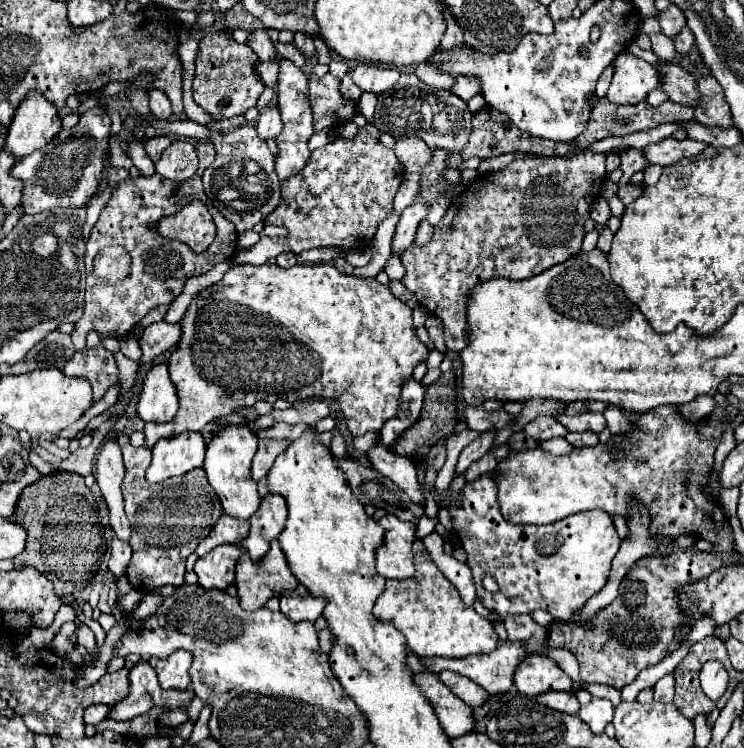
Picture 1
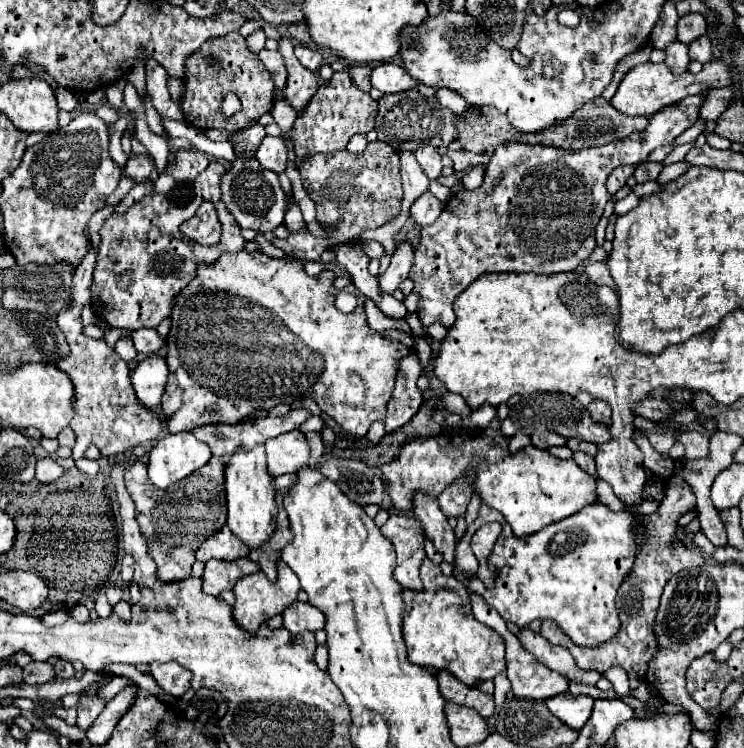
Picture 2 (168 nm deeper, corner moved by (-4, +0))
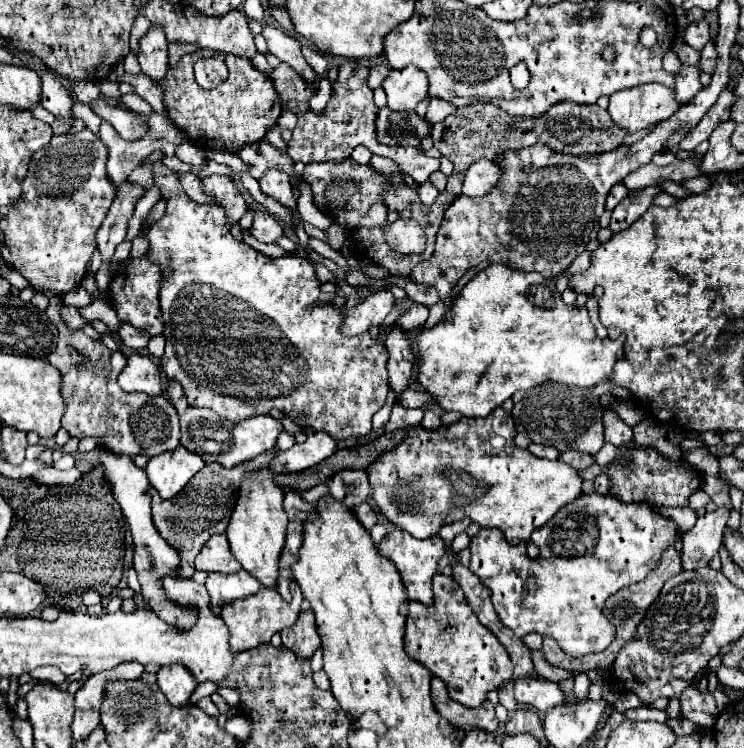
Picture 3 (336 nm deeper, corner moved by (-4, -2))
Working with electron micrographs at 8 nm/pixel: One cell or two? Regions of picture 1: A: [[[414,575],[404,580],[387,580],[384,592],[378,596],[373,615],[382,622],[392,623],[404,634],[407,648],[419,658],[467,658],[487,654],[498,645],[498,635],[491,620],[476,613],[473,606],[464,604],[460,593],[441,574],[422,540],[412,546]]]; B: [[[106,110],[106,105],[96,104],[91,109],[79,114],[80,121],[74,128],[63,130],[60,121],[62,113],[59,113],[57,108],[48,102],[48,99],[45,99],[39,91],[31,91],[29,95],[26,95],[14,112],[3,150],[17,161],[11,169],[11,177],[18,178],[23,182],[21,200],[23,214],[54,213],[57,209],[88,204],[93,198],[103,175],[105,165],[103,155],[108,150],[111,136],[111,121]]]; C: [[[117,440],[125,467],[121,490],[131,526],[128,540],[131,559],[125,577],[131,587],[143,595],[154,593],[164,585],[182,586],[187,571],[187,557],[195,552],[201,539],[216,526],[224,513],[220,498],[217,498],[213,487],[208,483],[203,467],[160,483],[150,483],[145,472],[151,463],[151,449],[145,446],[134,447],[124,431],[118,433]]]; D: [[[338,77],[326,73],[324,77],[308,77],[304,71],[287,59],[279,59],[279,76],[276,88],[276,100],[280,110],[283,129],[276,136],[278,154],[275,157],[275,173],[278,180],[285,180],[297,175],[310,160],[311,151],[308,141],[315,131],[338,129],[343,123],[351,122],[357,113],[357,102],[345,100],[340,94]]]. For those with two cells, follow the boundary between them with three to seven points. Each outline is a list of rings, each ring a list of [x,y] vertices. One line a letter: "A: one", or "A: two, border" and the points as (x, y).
A: one
B: two, border (63, 130), (45, 146), (34, 150), (17, 162)
C: one
D: two, border (309, 77), (307, 79), (308, 99), (312, 112), (313, 128), (315, 130)

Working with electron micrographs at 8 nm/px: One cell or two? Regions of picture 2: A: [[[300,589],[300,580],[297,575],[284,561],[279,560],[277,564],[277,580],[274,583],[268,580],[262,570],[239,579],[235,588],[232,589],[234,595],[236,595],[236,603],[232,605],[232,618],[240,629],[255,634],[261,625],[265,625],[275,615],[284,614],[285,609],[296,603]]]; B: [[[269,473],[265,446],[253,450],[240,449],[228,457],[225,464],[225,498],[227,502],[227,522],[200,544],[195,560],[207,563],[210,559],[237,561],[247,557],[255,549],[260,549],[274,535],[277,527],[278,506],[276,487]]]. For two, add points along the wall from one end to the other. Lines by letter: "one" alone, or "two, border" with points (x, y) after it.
A: one
B: two, border (225, 523), (237, 537), (251, 551)

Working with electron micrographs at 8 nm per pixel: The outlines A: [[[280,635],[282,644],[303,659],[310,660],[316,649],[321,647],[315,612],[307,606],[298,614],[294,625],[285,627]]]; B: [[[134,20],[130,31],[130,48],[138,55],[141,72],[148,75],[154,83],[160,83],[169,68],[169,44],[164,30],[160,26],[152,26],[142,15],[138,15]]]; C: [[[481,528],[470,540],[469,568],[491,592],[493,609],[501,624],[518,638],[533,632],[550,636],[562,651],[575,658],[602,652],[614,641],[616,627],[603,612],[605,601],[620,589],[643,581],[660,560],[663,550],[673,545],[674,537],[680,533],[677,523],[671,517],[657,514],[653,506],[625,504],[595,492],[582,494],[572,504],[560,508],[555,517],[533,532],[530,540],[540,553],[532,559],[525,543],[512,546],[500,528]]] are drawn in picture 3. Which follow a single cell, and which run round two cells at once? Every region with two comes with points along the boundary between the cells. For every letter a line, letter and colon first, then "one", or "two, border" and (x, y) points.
A: one
B: two, border (152, 26), (139, 39), (138, 53)
C: one

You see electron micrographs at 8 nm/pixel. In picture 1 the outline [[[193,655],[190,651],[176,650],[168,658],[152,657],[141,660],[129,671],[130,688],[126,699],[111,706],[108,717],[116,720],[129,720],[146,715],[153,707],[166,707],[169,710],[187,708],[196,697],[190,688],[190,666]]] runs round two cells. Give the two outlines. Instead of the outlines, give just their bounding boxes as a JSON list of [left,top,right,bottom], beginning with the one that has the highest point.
[[149,650,193,690],[108,660,196,720]]

